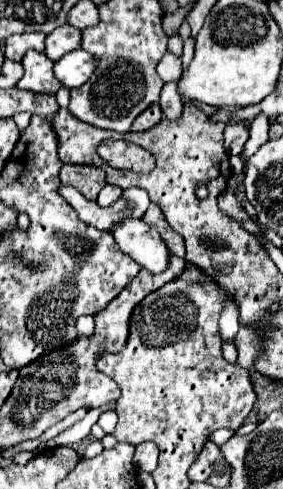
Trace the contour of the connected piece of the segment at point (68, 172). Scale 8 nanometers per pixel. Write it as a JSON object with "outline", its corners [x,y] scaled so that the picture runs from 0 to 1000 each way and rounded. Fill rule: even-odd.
{"outline":[[[219,337],[212,370],[269,382],[304,407],[339,407],[353,387],[375,378],[375,354],[332,337]]]}

